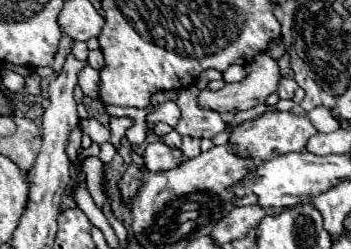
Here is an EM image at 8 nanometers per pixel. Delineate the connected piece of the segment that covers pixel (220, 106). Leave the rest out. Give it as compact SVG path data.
M261 52L251 62L251 72L241 82L225 84L221 90L213 92L209 88L199 92L199 106L207 110L215 110L219 114L237 114L241 110L249 110L267 100L271 92L277 90L277 80L281 72L277 62Z

